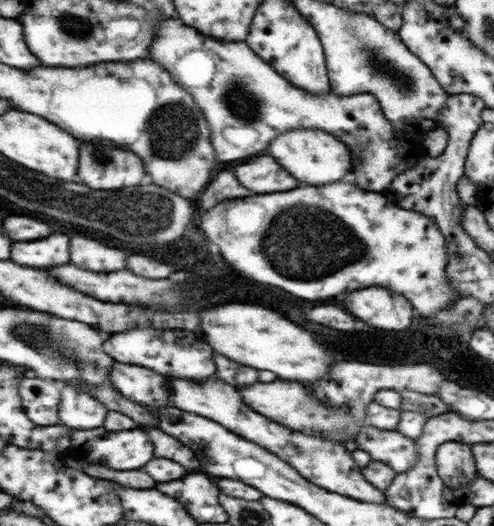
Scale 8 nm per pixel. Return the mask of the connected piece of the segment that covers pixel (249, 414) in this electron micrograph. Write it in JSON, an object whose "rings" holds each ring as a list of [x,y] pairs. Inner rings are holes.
{"rings":[[[217,377],[207,379],[205,383],[195,383],[185,379],[173,379],[173,383],[177,383],[177,395],[173,395],[175,407],[181,407],[183,411],[193,411],[197,415],[209,415],[209,419],[220,423],[229,431],[237,431],[237,435],[244,436],[245,439],[261,445],[263,449],[273,452],[273,455],[280,456],[302,476],[317,484],[317,487],[355,500],[365,500],[366,503],[385,504],[384,491],[379,491],[372,483],[365,481],[362,468],[355,463],[352,453],[343,444],[304,431],[293,430],[277,423],[276,420],[255,413],[251,407],[243,403],[241,395],[237,393],[238,389],[223,383]]]}

